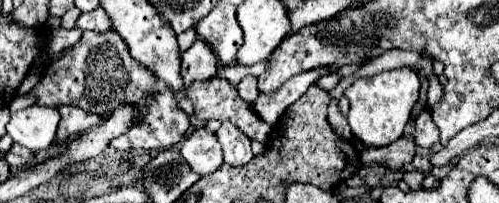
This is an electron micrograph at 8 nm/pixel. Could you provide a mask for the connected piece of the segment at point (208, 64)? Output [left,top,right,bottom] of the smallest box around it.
[180,40,216,88]

